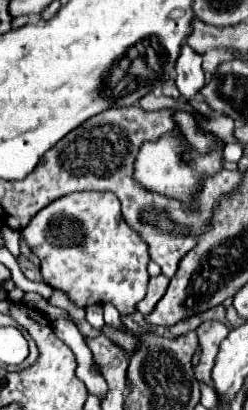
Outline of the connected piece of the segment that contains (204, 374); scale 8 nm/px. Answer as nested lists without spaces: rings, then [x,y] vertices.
[[[205,321],[197,327],[201,355],[199,355],[199,363],[195,367],[195,377],[199,381],[205,381],[207,385],[213,385],[209,381],[209,375],[211,375],[211,369],[213,369],[213,363],[215,363],[217,349],[219,349],[221,341],[227,337],[227,333],[229,333],[229,329],[219,321]]]

